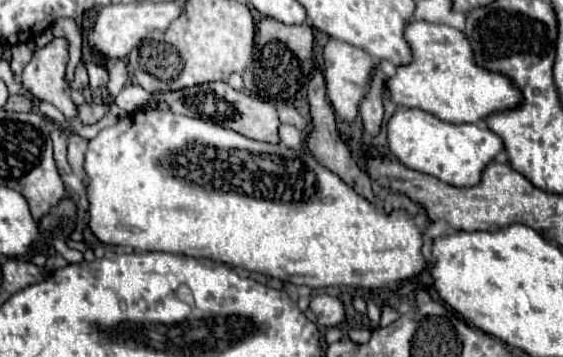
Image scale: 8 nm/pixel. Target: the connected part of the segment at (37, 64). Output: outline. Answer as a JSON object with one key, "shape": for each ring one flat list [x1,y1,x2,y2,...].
{"shape":[[56,37,32,55,32,61,24,67,22,83,34,97,38,97,46,103,52,103,70,121,70,119,78,117,78,107,70,97,70,83,66,79,66,65,68,65,68,39,66,37]]}

